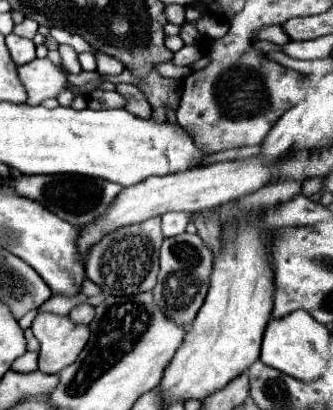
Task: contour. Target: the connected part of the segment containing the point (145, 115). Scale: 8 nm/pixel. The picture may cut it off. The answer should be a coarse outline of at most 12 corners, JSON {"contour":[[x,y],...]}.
{"contour":[[117,83],[127,99],[125,109],[135,117],[149,119],[151,105],[135,85]]}

